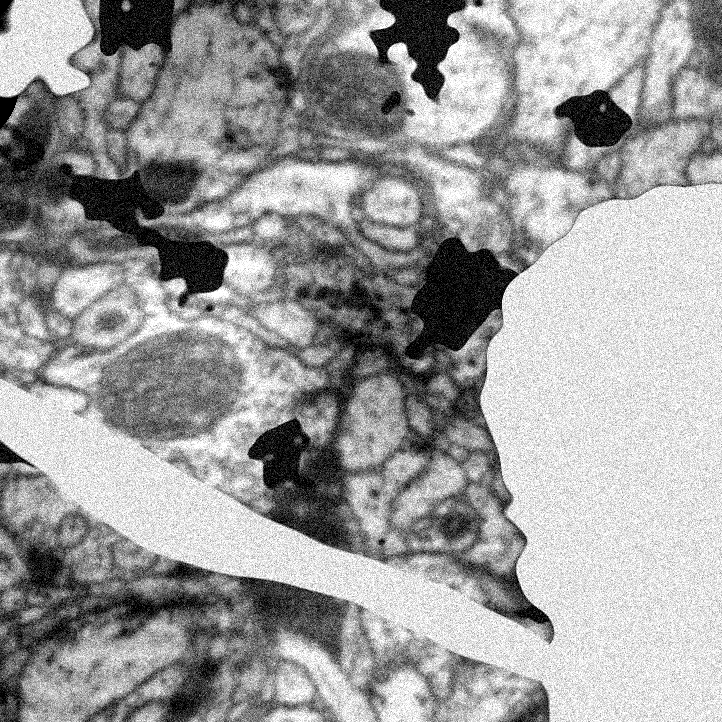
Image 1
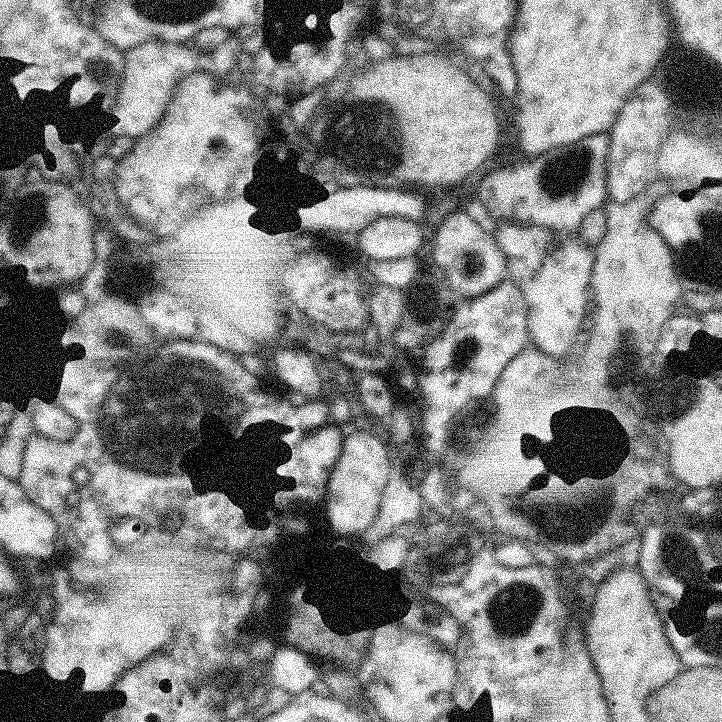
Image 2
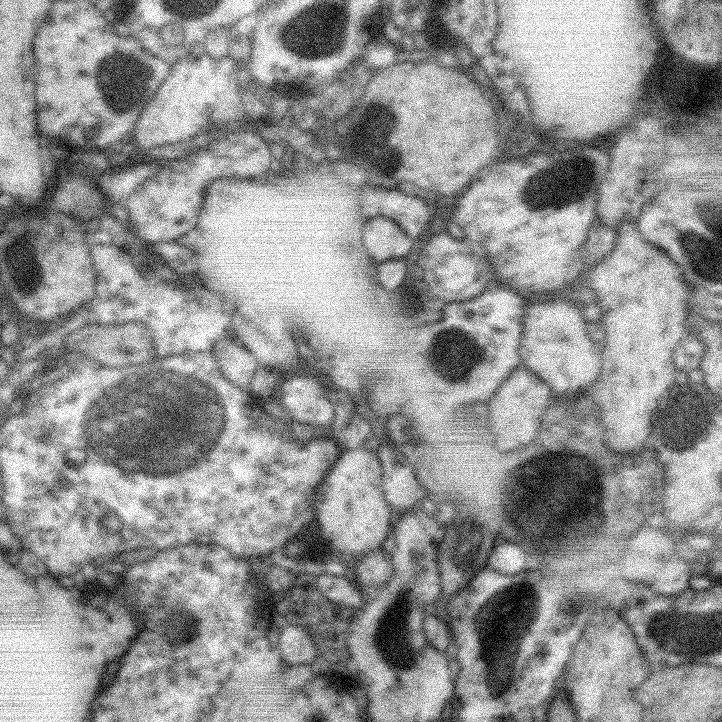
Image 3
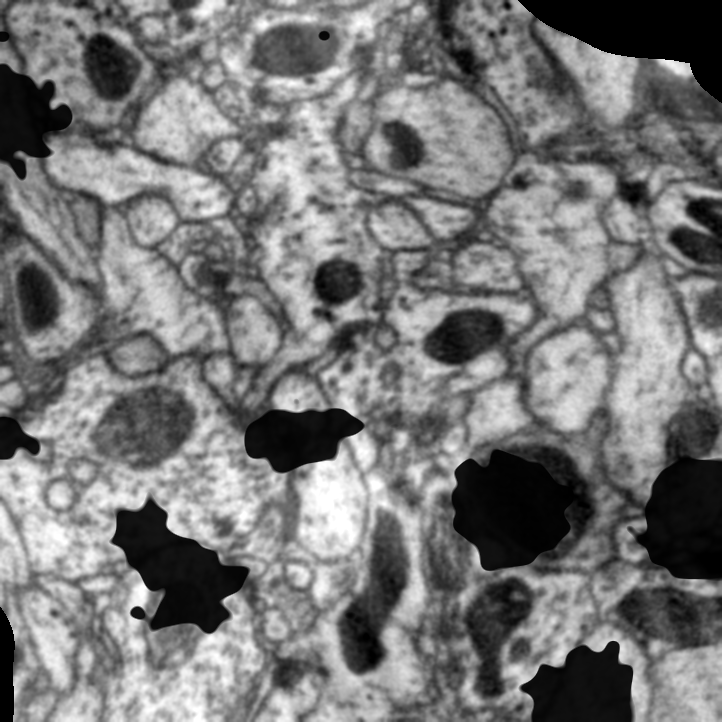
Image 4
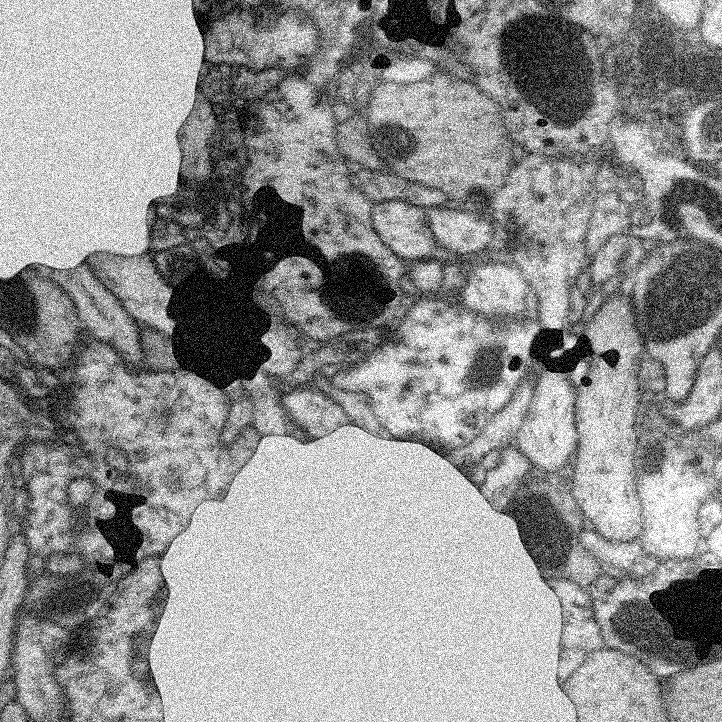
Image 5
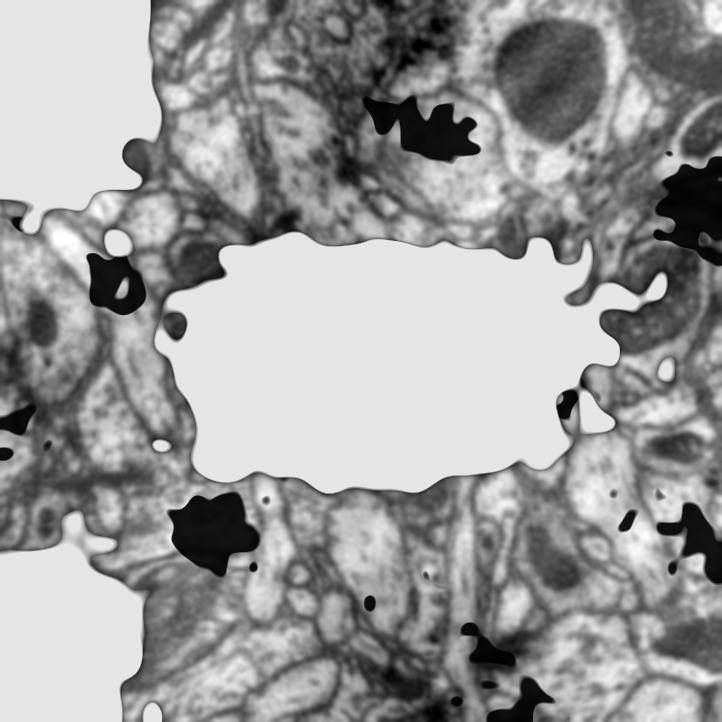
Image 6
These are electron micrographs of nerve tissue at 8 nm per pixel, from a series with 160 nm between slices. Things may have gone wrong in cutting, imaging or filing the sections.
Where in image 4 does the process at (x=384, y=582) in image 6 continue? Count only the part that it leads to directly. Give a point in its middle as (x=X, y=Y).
(x=332, y=511)

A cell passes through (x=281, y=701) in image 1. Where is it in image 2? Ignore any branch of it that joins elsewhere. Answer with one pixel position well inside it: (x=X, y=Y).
(x=294, y=672)

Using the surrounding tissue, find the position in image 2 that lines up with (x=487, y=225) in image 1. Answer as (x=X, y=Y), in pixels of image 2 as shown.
(x=475, y=253)

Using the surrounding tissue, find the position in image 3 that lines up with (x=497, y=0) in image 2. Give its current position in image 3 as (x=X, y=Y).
(x=493, y=8)

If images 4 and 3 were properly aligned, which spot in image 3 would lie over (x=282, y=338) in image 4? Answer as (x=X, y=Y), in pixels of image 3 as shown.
(x=304, y=360)

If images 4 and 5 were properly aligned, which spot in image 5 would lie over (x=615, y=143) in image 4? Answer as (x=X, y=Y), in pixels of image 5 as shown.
(x=611, y=117)

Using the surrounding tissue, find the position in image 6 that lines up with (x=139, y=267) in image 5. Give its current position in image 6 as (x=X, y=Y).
(x=174, y=259)

